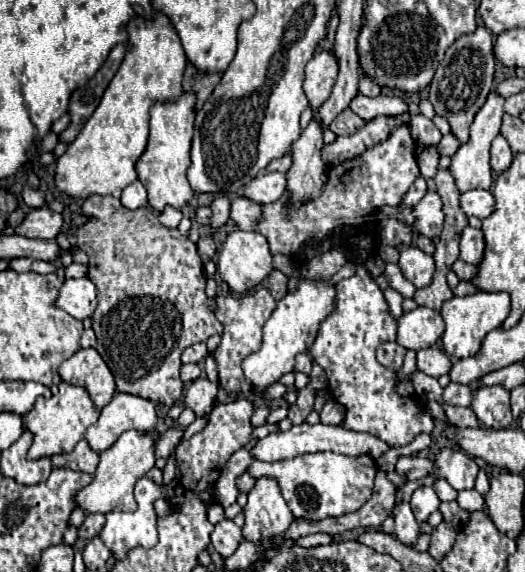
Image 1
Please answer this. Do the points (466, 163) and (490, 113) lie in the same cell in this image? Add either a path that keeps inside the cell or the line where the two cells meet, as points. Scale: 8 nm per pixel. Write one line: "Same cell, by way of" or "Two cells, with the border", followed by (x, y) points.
Same cell, by way of (476, 136)

